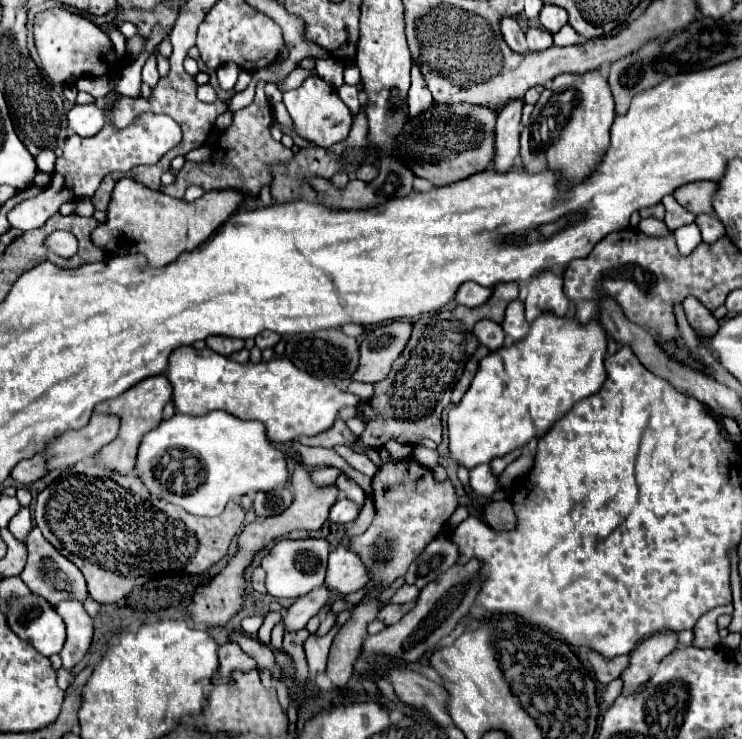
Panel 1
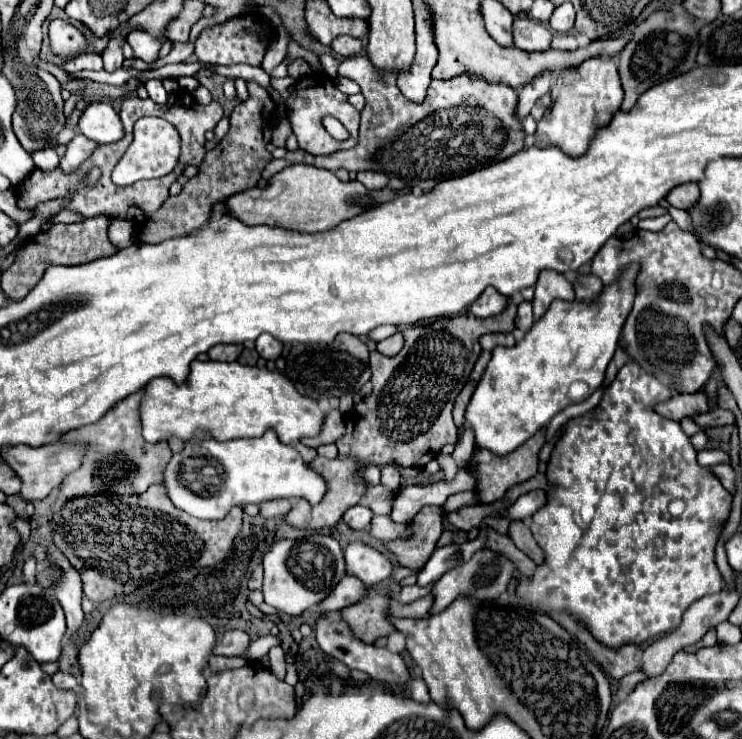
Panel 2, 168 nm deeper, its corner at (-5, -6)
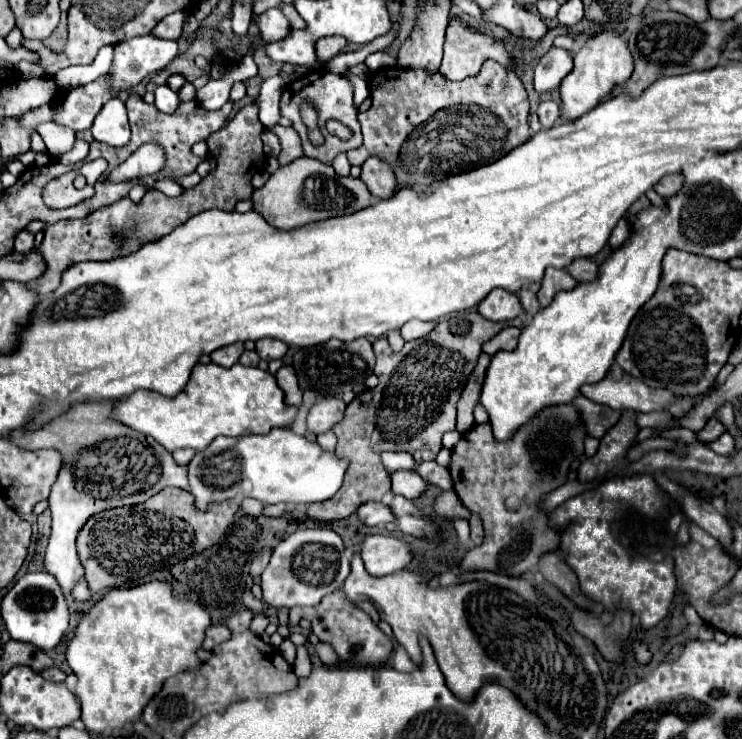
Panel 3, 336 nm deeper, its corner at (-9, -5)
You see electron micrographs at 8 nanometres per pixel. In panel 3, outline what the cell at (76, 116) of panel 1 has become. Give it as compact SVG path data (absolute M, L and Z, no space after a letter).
M110 98L92 124L94 140L108 146L126 146L130 140L130 126L126 106L120 98Z

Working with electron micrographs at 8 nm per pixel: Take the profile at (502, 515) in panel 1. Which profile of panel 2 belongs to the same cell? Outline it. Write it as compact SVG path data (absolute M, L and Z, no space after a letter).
M512 521L508 529L508 537L514 541L514 545L524 551L534 563L542 563L542 549L534 541L528 525L524 521Z

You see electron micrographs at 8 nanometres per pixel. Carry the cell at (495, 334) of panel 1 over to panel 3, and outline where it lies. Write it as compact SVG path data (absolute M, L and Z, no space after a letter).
M504 328L484 344L482 352L494 356L500 350L514 350L518 346L518 336L520 336L520 328Z

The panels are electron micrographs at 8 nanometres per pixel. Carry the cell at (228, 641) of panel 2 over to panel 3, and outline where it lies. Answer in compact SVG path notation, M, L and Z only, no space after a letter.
M222 624L210 626L210 628L206 630L206 638L204 638L204 642L202 642L202 648L204 648L204 650L212 650L214 644L226 642L228 638L230 638L230 630L228 630L226 626L222 626Z

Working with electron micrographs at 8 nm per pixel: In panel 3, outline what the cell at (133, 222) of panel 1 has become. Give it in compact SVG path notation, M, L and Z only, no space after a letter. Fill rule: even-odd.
M306 156L296 158L296 162L290 162L286 166L280 166L270 176L270 180L260 190L254 192L254 208L266 218L268 224L282 230L292 230L308 222L320 222L326 218L352 214L362 208L368 208L370 204L372 204L372 194L368 192L366 184L360 178L338 176L332 166ZM308 178L314 180L312 190L306 190Z

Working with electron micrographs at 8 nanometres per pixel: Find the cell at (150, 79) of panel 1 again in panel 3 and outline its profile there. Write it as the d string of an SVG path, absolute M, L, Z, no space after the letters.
M158 86L154 94L156 94L156 108L160 112L166 112L166 114L176 112L176 108L180 104L180 98L174 90L170 90L168 86Z

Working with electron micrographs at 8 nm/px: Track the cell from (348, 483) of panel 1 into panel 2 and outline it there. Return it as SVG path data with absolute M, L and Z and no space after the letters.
M382 485L376 487L368 487L364 497L360 499L360 505L368 505L368 509L372 509L376 515L386 515L392 509L392 499L398 491L388 491Z

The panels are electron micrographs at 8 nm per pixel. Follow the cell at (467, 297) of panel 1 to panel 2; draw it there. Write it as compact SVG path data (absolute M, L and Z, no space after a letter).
M486 289L470 307L468 311L474 315L474 317L492 317L492 315L498 315L504 305L508 303L508 299L502 295L502 293L496 293L496 289Z

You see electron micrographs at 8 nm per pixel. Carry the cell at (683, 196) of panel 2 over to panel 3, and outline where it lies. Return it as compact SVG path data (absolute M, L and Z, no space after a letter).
M668 174L658 184L654 184L654 190L662 198L670 198L680 190L680 186L682 186L682 174Z

